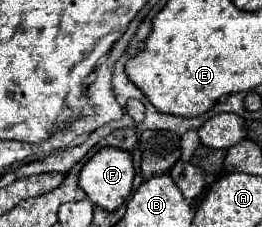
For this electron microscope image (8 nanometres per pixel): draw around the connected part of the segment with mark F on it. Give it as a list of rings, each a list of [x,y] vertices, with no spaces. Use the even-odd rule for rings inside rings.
[[[103,147],[99,149],[81,169],[79,173],[79,185],[87,193],[87,197],[101,209],[105,211],[115,211],[121,207],[133,187],[135,179],[135,167],[133,167],[133,157],[129,151],[121,151],[117,147]]]

